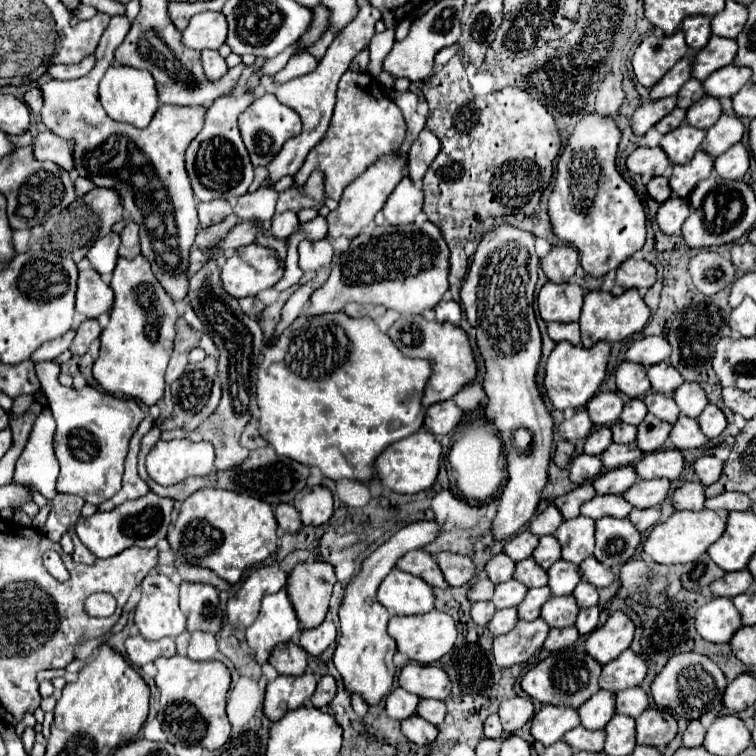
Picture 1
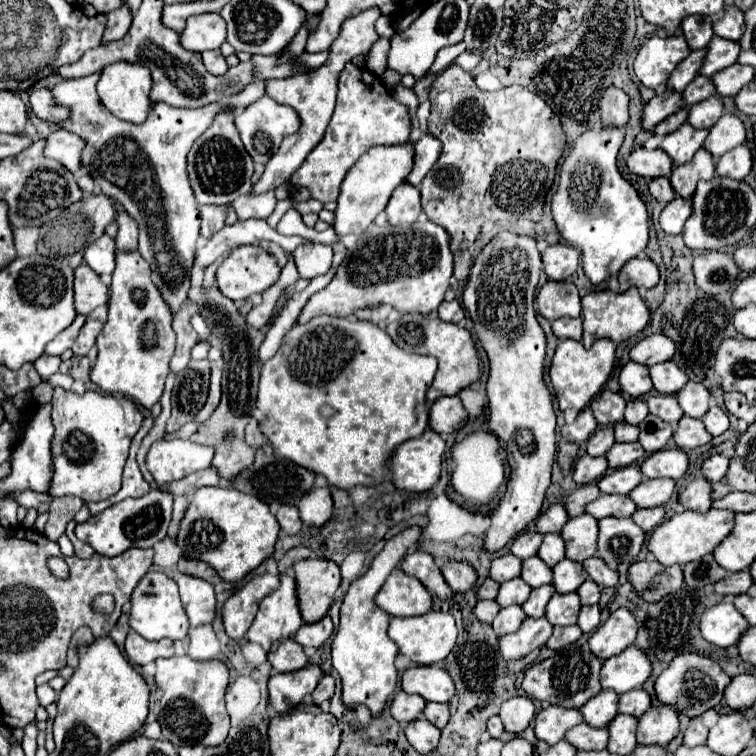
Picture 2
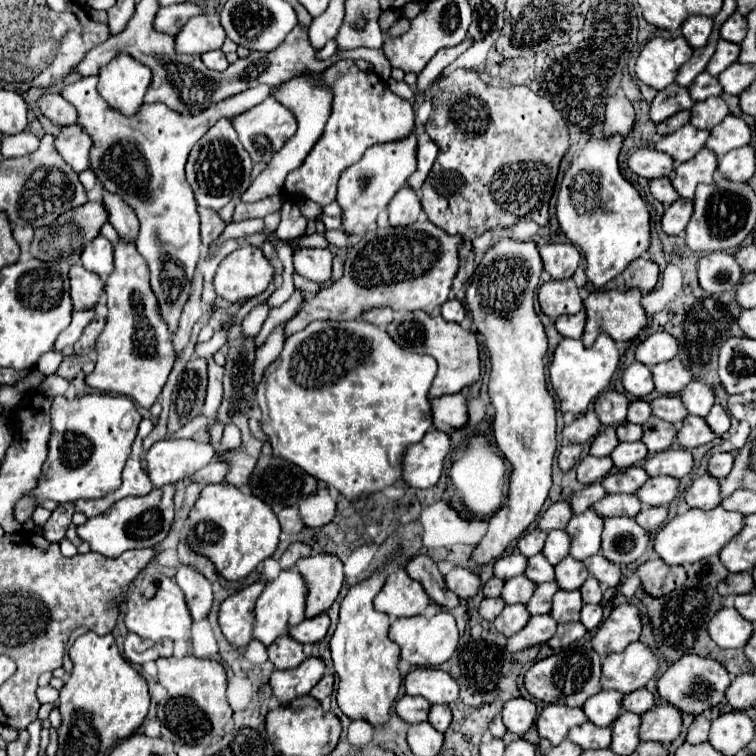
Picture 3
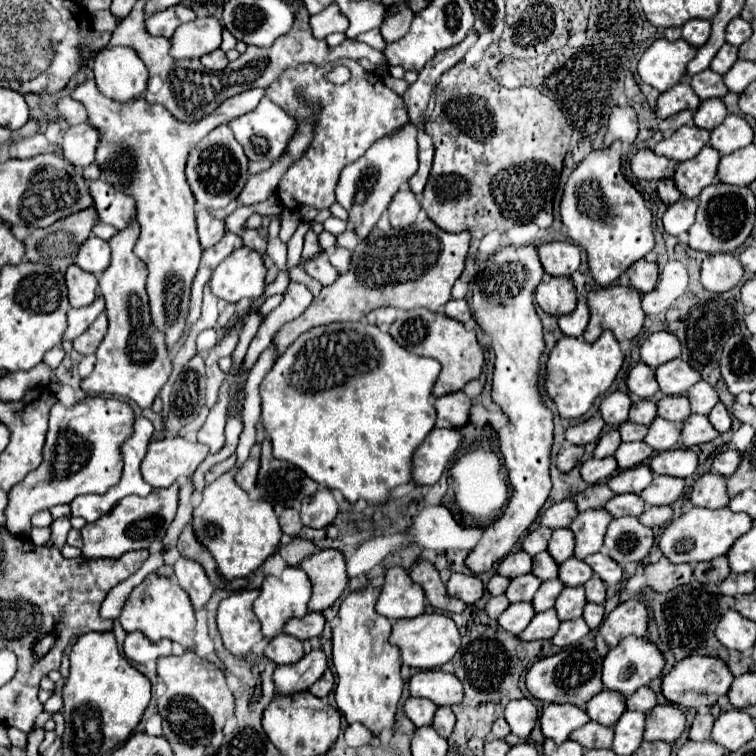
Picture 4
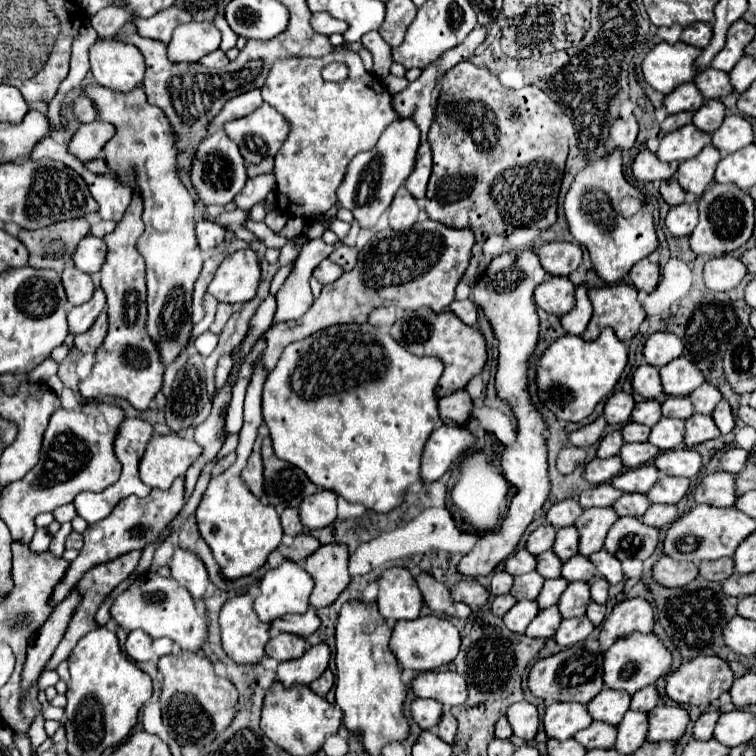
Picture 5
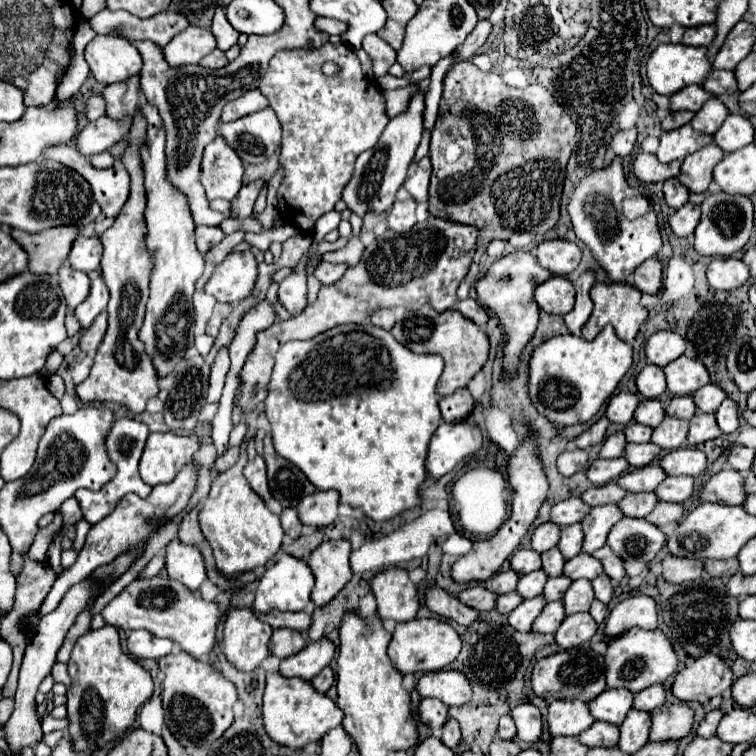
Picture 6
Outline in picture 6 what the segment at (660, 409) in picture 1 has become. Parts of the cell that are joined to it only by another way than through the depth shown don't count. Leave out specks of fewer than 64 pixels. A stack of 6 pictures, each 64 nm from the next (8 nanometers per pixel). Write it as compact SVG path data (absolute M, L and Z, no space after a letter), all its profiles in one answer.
M674 396L670 400L670 404L666 406L666 416L674 416L674 418L682 418L682 420L690 420L696 412L696 404L692 400L692 396Z

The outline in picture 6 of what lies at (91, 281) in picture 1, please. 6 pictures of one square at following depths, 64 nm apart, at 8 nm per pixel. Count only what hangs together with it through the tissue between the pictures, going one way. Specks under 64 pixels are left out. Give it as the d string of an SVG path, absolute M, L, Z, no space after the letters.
M62 266L60 272L60 288L64 292L64 298L70 308L76 308L80 302L84 302L90 294L90 278L84 272L78 272L70 266Z

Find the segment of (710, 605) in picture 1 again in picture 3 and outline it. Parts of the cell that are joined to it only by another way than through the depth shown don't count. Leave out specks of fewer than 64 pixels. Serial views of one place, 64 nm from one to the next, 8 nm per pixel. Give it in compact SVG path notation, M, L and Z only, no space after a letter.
M724 606L708 620L706 630L720 648L742 648L744 640L752 636L754 624L744 620L734 606Z

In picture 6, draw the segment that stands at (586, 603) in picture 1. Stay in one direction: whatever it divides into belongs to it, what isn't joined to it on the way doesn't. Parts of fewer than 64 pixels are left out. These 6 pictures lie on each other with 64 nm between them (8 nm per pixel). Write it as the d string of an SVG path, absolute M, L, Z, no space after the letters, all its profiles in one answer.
M604 574L596 576L596 578L592 580L592 588L594 588L596 600L600 600L600 602L604 602L604 604L610 602L610 598L612 598L612 582L608 580L608 576L604 576Z

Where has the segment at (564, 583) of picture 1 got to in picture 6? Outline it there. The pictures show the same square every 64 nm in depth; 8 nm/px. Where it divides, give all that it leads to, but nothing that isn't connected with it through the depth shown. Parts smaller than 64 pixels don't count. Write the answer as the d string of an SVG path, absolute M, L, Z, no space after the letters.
M580 552L578 556L574 556L572 560L568 560L564 564L564 574L570 580L578 580L582 576L590 576L588 580L594 580L598 574L602 574L602 568L600 568L600 562L596 562L594 556Z

